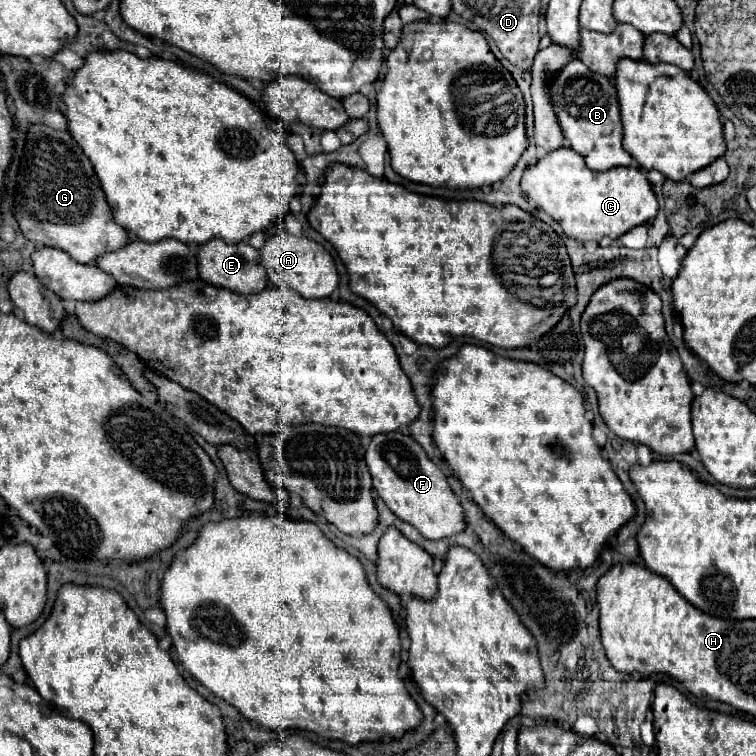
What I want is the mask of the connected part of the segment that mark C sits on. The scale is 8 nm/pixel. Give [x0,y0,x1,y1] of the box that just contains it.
[520,146,658,242]

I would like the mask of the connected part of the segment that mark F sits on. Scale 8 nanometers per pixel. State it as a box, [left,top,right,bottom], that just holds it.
[366,432,464,540]

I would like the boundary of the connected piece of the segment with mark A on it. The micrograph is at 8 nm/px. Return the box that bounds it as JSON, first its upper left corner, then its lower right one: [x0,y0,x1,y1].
[260,232,338,298]

